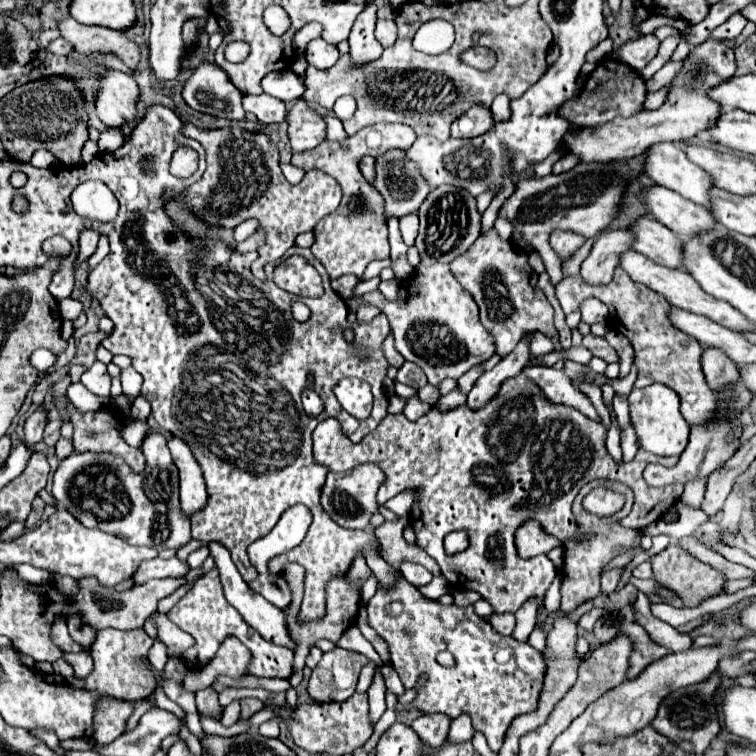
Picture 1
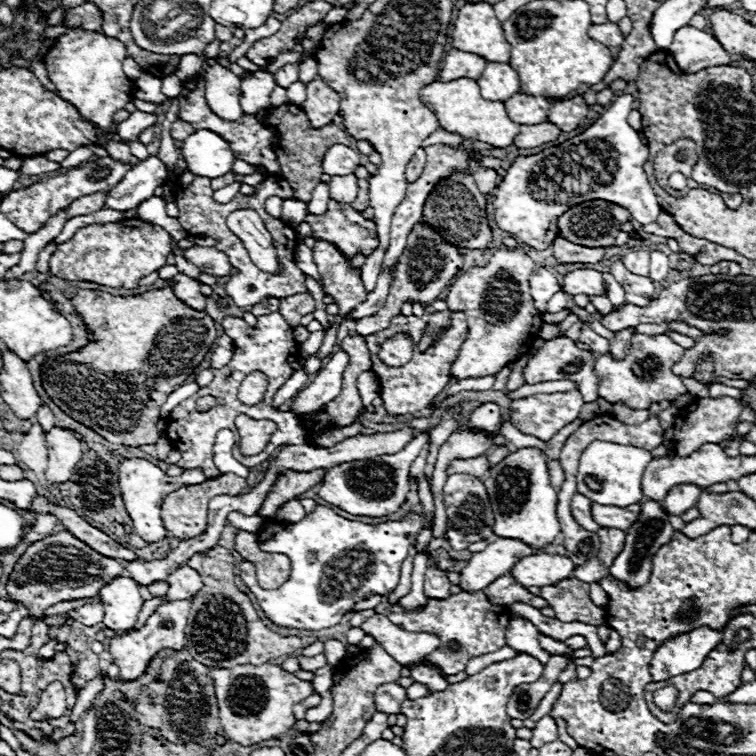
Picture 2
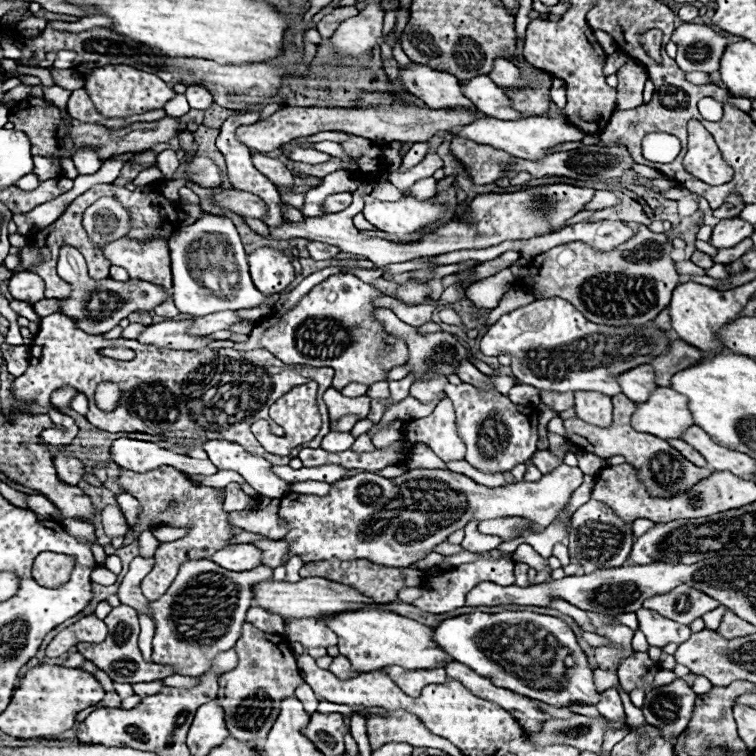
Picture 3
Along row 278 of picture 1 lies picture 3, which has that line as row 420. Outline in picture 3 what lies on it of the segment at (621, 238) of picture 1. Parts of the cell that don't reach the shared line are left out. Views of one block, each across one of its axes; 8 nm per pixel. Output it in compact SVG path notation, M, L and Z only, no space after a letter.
M574 392L574 410L578 418L594 426L610 426L612 422L612 402L610 396L602 396L598 392Z

